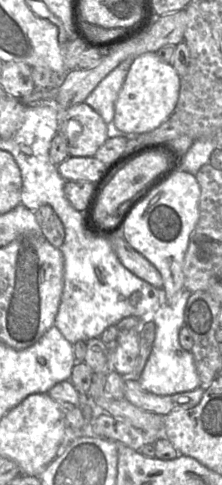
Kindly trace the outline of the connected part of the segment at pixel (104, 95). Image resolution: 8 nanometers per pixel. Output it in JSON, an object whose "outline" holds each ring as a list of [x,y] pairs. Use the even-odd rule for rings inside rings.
{"outline":[[[127,58],[113,69],[85,99],[105,121],[110,124],[114,119],[115,102],[118,93],[131,67],[133,58]]]}

